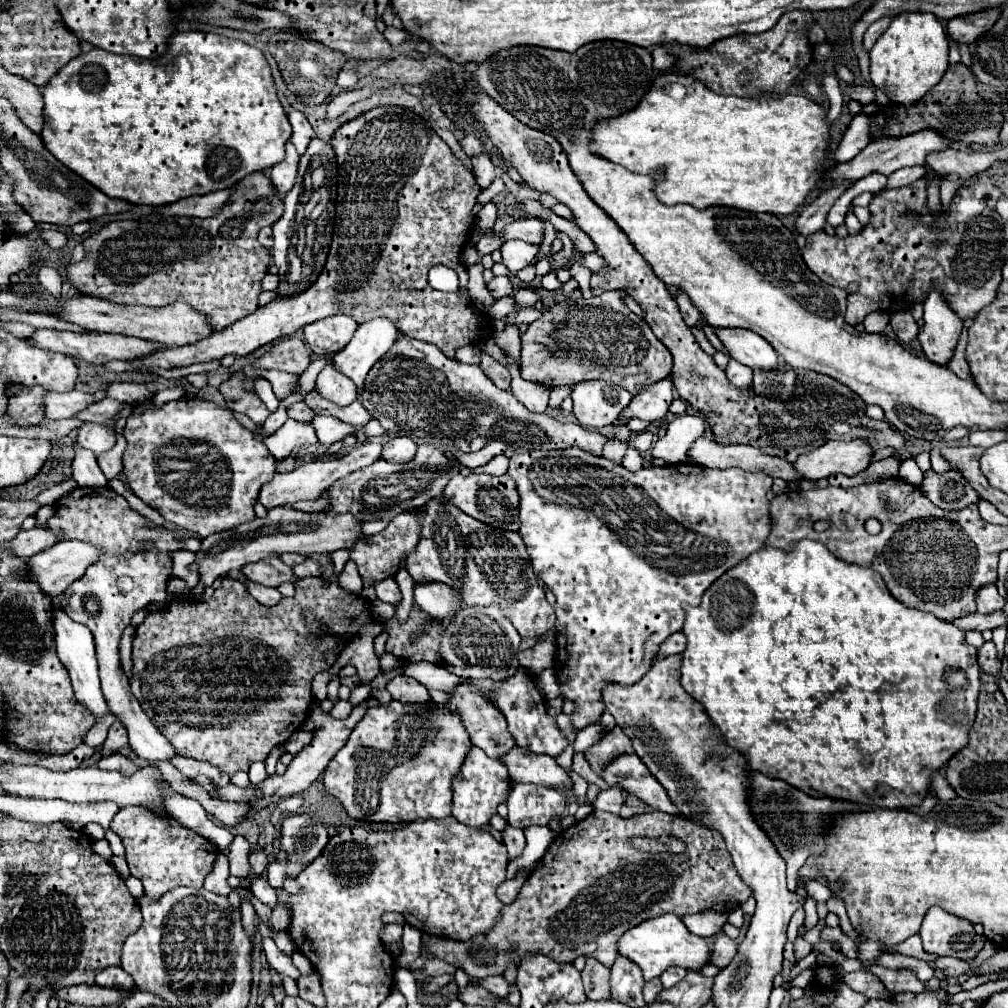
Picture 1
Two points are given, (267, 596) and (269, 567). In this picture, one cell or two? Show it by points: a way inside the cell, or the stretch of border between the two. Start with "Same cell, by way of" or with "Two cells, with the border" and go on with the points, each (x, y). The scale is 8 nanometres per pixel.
Two cells, with the border (247, 580), (257, 582), (258, 584), (262, 584), (262, 586), (277, 588)

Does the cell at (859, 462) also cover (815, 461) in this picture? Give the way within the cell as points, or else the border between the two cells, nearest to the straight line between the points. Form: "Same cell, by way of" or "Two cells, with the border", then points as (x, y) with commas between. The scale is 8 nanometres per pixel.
Same cell, by way of (825, 457)

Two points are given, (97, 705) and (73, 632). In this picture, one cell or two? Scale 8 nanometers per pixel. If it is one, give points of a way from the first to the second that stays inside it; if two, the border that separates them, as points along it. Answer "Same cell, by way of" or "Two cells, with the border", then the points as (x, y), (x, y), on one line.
Same cell, by way of (87, 669)

